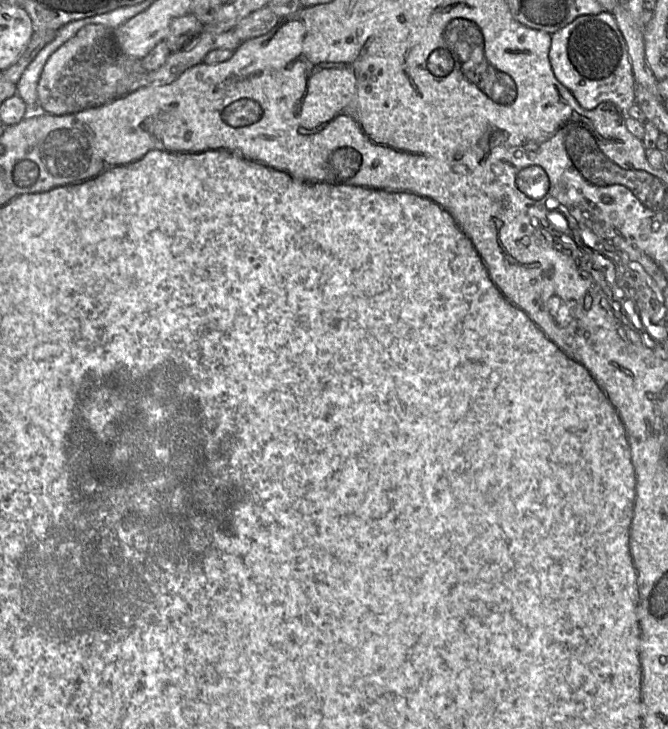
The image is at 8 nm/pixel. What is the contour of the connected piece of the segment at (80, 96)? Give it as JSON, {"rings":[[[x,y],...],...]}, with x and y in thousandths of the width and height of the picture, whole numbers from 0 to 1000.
{"rings":[[[133,33],[112,49],[91,62],[70,82],[55,117],[55,143],[64,152],[78,158],[97,158],[151,145],[177,133],[190,130],[189,108],[211,97],[210,84],[183,73],[175,62],[172,38],[151,33]]]}

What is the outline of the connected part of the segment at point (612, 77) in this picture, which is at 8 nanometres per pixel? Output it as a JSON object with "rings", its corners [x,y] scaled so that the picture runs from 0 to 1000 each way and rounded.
{"rings":[[[916,18],[867,22],[825,47],[822,82],[832,107],[873,148],[888,150],[912,140],[937,155],[951,141],[951,110],[939,63]]]}

